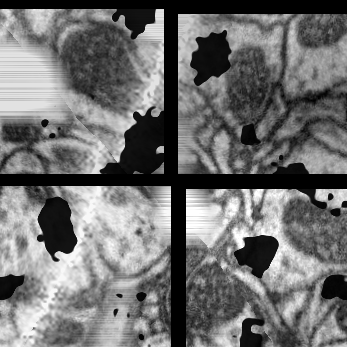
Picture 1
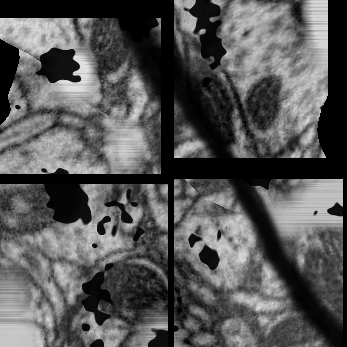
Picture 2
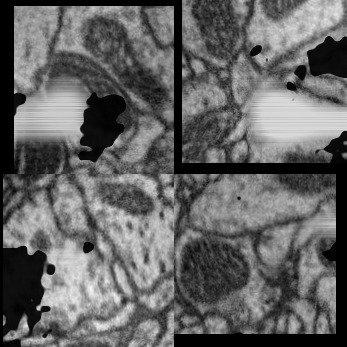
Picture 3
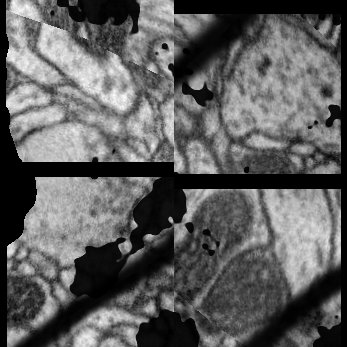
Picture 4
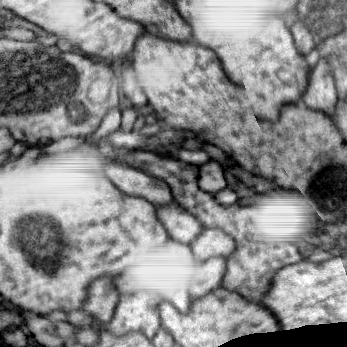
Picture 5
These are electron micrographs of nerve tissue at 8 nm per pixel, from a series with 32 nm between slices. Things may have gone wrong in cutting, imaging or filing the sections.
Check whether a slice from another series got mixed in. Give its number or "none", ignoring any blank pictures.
5

